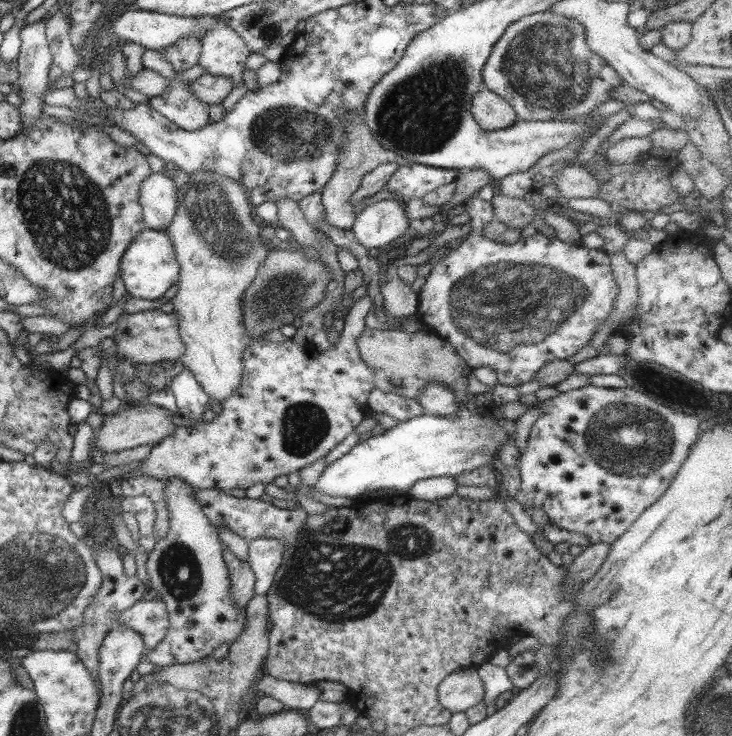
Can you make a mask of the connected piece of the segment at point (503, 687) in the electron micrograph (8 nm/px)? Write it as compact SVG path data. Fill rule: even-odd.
M488 661L478 665L476 672L483 686L484 698L482 702L485 713L490 716L496 712L494 704L496 698L501 693L509 691L512 688L512 684L503 667L490 664Z

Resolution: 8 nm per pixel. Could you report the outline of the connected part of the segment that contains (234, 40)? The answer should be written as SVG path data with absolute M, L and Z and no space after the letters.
M215 21L202 36L201 50L197 56L197 64L202 66L203 73L214 77L229 78L233 86L243 84L241 74L245 68L245 60L249 56L249 48L243 39L223 21Z

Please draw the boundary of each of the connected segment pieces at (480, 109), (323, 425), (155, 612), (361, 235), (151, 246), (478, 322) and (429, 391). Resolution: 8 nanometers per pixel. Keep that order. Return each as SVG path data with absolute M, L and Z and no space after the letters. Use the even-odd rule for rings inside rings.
M487 88L473 95L470 112L475 122L485 131L504 129L518 121L511 105Z
M363 292L343 316L344 325L338 342L325 352L318 352L311 342L299 346L288 337L277 344L265 338L250 340L241 354L243 371L239 387L221 401L220 413L210 422L175 426L161 442L152 445L144 462L135 470L136 476L145 475L160 480L181 478L195 490L215 489L226 492L237 488L245 491L255 482L269 484L277 476L297 472L315 459L324 457L349 432L353 432L363 418L371 416L366 400L369 391L374 388L373 373L361 360L356 346L356 339L366 328L365 316L370 306L371 300Z
M151 594L135 602L131 607L119 611L115 620L117 626L135 630L141 636L145 650L157 646L169 628L165 603Z
M397 198L394 201L381 200L355 215L350 231L367 251L380 249L408 231L407 219L407 210L399 207Z
M143 230L123 252L119 261L119 278L123 281L126 292L133 298L155 300L178 280L180 267L175 260L175 253L166 235L157 230Z
M476 196L463 203L465 212L469 220L471 231L468 233L466 239L455 248L455 250L448 250L447 255L443 256L437 261L425 277L423 286L419 289L416 310L416 319L418 324L423 324L427 328L429 334L439 336L451 347L454 348L457 355L459 355L471 369L479 368L479 366L489 366L496 372L496 378L499 384L505 386L516 386L523 382L532 380L535 372L539 370L546 362L563 360L573 356L582 347L588 345L592 334L597 329L597 326L607 318L607 314L613 310L613 300L617 296L617 285L612 276L610 268L610 258L600 249L586 249L579 243L565 244L556 238L547 238L539 232L533 236L527 236L523 240L518 240L514 244L501 244L493 242L484 238L482 232L484 227L492 220L493 206L490 202L483 202Z
M427 383L415 399L423 408L423 414L451 418L453 414L457 414L459 405L461 405L455 401L456 395L457 393L449 391L441 383Z

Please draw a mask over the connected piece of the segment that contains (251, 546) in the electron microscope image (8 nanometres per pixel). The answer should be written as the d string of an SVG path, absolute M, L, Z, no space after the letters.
M247 539L247 562L251 572L254 574L253 594L265 595L267 589L271 586L274 572L277 566L281 564L281 554L283 554L282 542L277 539Z

